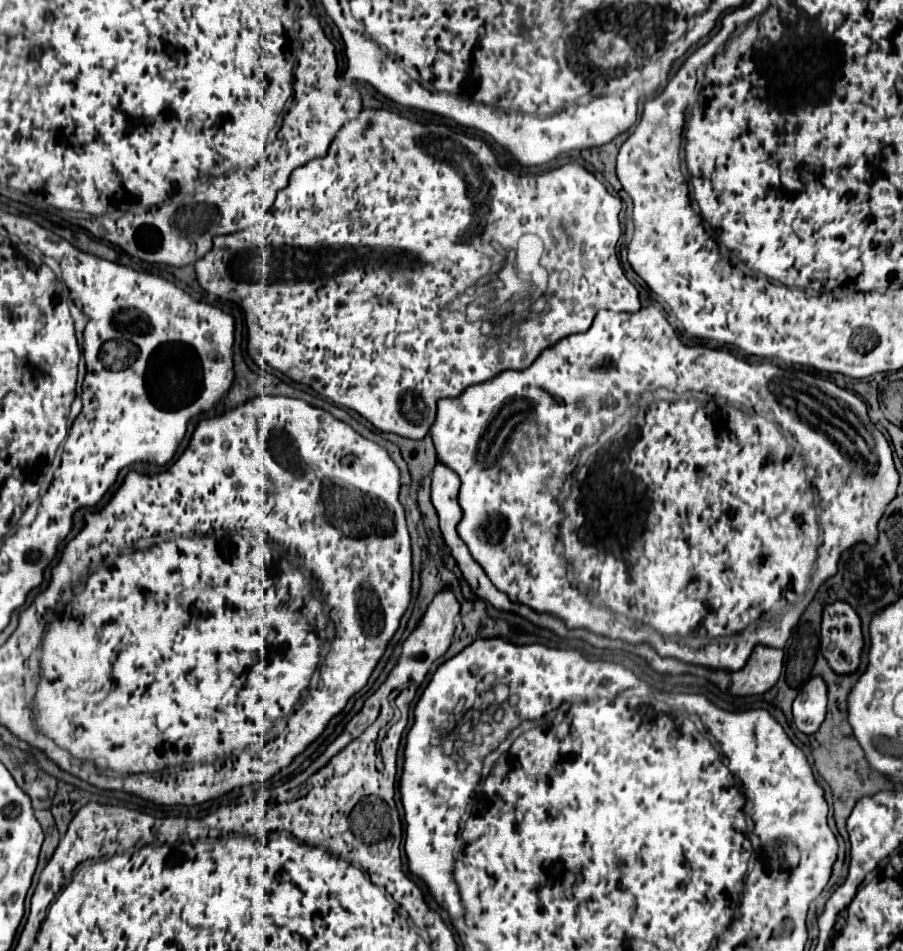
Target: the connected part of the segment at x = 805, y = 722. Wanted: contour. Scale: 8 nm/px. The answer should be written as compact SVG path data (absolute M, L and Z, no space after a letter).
M811 677L803 683L799 695L793 701L793 721L799 731L811 735L825 719L827 685L823 677Z

